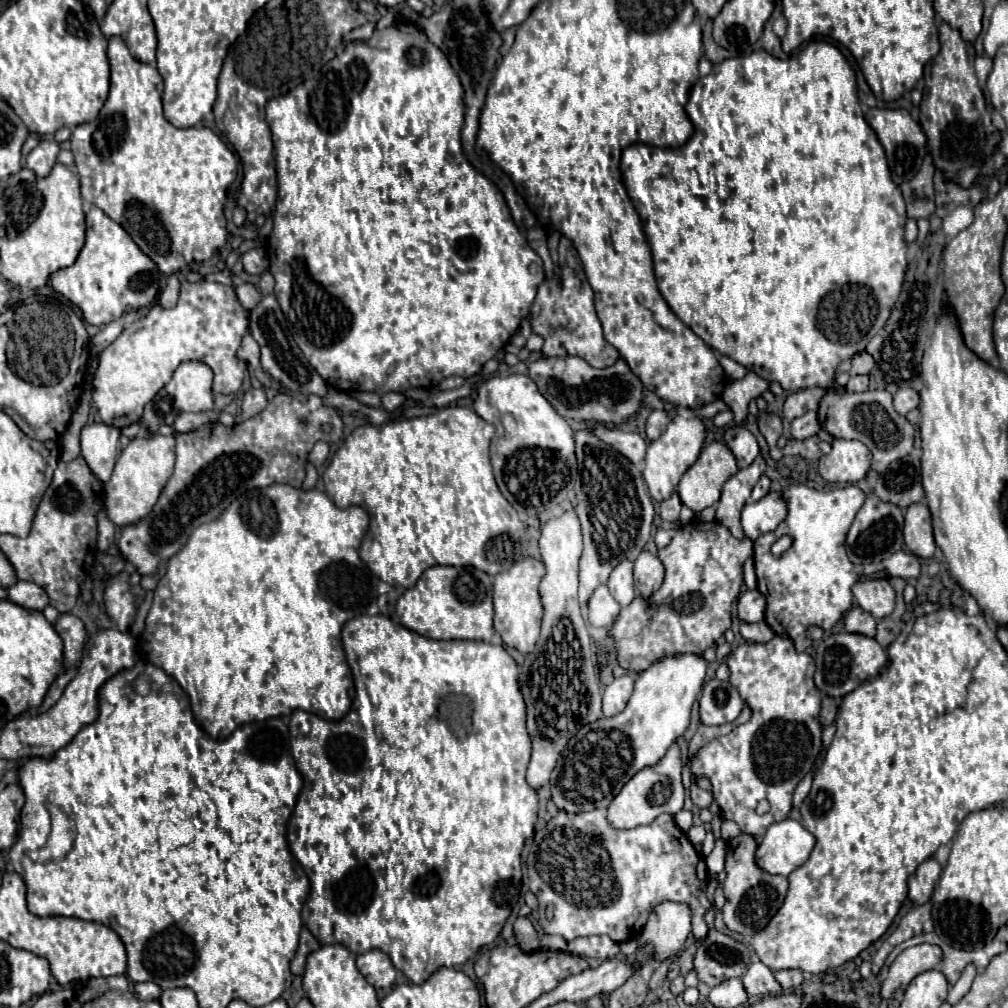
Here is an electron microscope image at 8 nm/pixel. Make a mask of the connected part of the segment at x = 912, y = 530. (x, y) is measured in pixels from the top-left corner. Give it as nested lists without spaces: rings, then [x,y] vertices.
[[[916,502],[906,510],[904,542],[914,556],[920,556],[920,558],[934,556],[936,542],[932,536],[932,520],[930,520],[930,510],[924,502]]]

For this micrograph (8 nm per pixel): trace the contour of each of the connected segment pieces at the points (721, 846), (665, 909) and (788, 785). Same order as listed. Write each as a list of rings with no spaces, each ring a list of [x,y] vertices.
[[[716,840],[716,846],[714,846],[712,854],[704,858],[710,878],[714,878],[716,874],[720,874],[724,870],[724,858],[726,858],[726,844],[722,840]]]
[[[660,902],[648,916],[644,930],[638,934],[638,944],[646,954],[654,954],[660,960],[676,956],[686,936],[690,934],[692,912],[678,902]]]
[[[774,636],[766,644],[748,642],[738,646],[728,656],[730,682],[738,688],[740,698],[752,708],[752,718],[746,724],[734,726],[726,736],[718,736],[704,744],[694,758],[690,758],[690,770],[694,776],[706,776],[712,784],[712,798],[722,810],[726,820],[734,820],[744,834],[764,836],[768,826],[788,816],[792,808],[792,792],[798,782],[810,772],[816,756],[822,748],[822,726],[818,722],[822,692],[814,686],[814,660],[806,652],[796,652],[794,642],[788,636]]]

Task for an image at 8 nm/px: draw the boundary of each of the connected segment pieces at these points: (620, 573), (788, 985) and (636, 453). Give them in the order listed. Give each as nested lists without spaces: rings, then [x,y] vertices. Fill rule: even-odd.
[[[624,560],[620,562],[610,578],[608,578],[608,588],[612,596],[620,602],[620,606],[628,606],[634,600],[634,578],[632,578],[632,562]]]
[[[780,970],[774,976],[784,990],[796,990],[804,982],[804,974],[800,970]]]
[[[592,426],[588,428],[588,432],[596,434],[602,442],[608,442],[614,450],[618,450],[620,454],[624,454],[630,462],[638,464],[644,460],[644,454],[646,454],[646,442],[638,436],[638,434],[632,434],[632,432],[624,432],[624,430],[618,430],[618,428],[606,428],[606,426]]]

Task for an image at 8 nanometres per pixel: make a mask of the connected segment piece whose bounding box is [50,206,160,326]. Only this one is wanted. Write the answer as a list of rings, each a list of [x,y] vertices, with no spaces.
[[[92,206],[86,214],[86,244],[76,262],[50,276],[52,288],[76,304],[84,320],[94,326],[106,326],[122,312],[148,306],[160,290],[160,272],[156,264],[132,242],[126,230]]]

